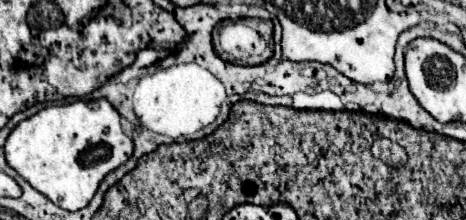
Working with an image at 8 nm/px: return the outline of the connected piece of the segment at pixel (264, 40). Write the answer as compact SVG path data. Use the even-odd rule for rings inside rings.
M240 18L240 20L228 22L224 26L228 26L228 28L222 32L220 46L238 64L254 66L254 64L266 62L272 56L274 24L270 20Z

